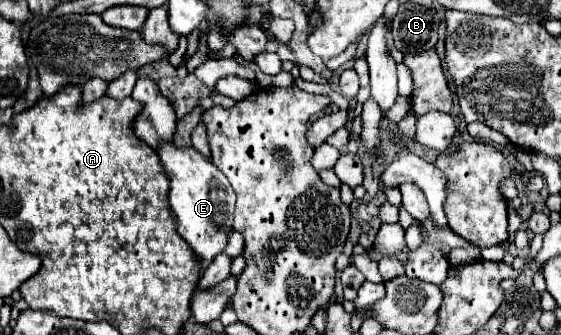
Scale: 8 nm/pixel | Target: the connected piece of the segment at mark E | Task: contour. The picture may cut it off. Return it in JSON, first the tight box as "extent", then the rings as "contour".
{"extent":[159,144,235,266],"contour":[[[161,144],[159,158],[171,180],[169,202],[177,216],[177,230],[181,238],[191,246],[201,266],[209,266],[217,254],[227,248],[229,234],[233,232],[235,192],[217,166],[199,154],[195,148],[179,148],[175,144]]]}

